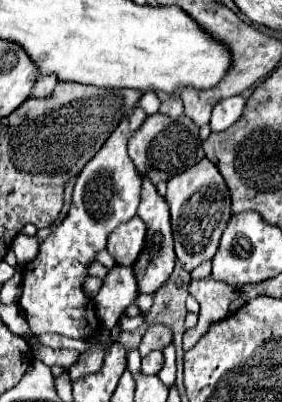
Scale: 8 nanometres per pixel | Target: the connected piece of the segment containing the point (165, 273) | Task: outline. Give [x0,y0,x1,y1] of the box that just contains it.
[133,179,175,293]

